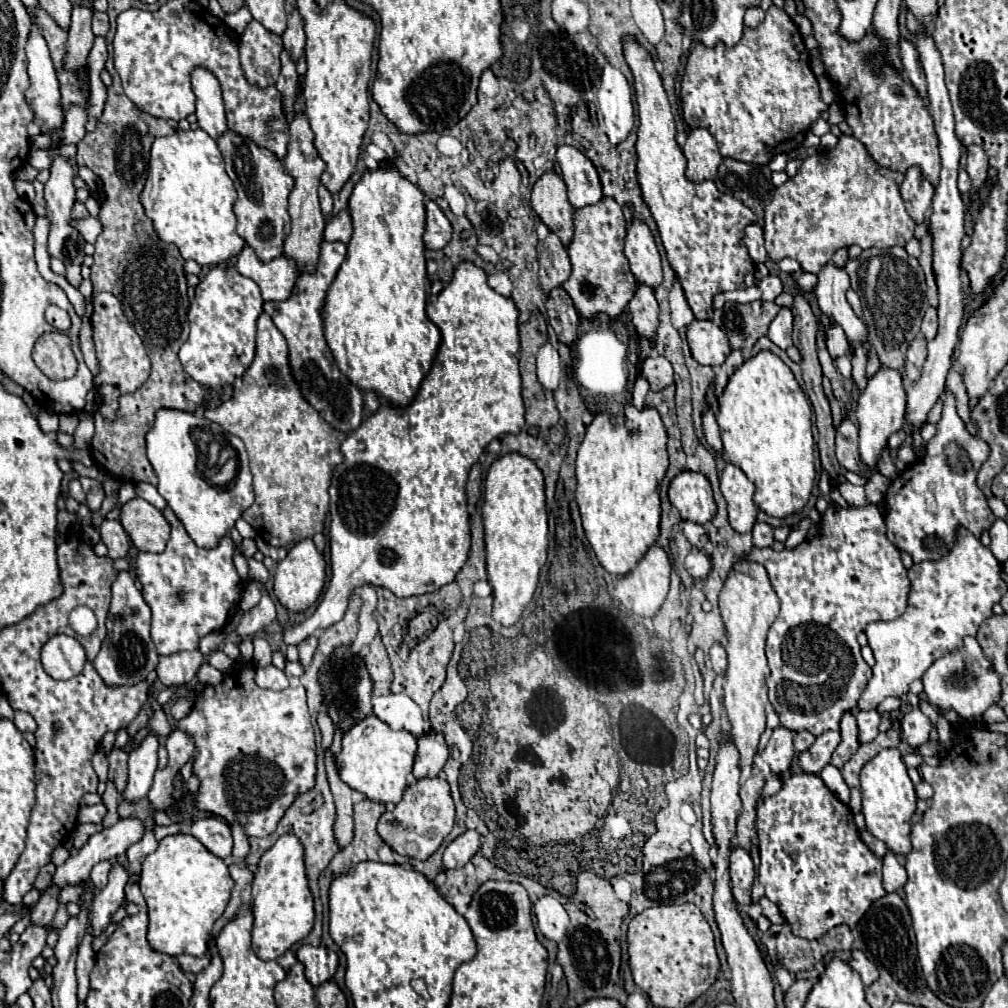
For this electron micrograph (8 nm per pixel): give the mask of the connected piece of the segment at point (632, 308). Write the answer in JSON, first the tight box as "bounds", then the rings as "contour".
{"bounds":[629,283,659,339],"contour":[[[639,283],[637,291],[633,295],[633,299],[629,301],[629,313],[633,317],[633,325],[635,329],[653,339],[655,329],[657,329],[657,317],[659,317],[659,305],[655,301],[653,289],[649,285]]]}

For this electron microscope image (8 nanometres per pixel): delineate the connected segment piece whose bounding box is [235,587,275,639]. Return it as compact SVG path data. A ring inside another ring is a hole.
M263 587L263 597L259 601L257 607L253 607L249 613L245 613L239 619L239 625L235 627L235 633L245 639L245 637L253 637L257 631L261 631L263 627L267 627L271 621L275 619L275 605L271 601L271 597L267 595L265 587Z

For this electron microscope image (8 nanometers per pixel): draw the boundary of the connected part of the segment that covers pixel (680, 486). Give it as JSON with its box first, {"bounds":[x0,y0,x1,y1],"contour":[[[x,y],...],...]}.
{"bounds":[669,473,717,525],"contour":[[[679,473],[669,485],[669,501],[679,509],[681,519],[699,525],[709,523],[717,511],[711,483],[703,473]]]}

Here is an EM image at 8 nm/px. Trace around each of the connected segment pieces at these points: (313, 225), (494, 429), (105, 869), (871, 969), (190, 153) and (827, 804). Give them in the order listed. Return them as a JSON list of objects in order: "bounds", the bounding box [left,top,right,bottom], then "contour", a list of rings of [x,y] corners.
[{"bounds":[283,115,325,271],"contour":[[[295,115],[293,123],[289,125],[291,141],[287,145],[287,155],[283,159],[287,171],[295,179],[295,187],[289,195],[289,215],[291,215],[291,231],[285,239],[285,255],[297,261],[299,271],[309,271],[313,263],[317,263],[317,251],[321,245],[321,235],[325,227],[325,217],[319,207],[319,197],[317,197],[317,187],[321,183],[321,173],[325,171],[325,161],[321,159],[319,151],[313,145],[313,131],[305,119],[305,115]]]},{"bounds":[283,263,525,645],"contour":[[[461,263],[455,269],[455,275],[451,279],[451,283],[439,293],[437,301],[427,305],[427,317],[437,325],[437,329],[441,331],[441,345],[437,351],[437,357],[433,361],[431,371],[425,375],[425,379],[421,381],[421,387],[415,395],[415,399],[407,405],[407,407],[397,407],[397,405],[389,405],[389,403],[381,403],[377,413],[369,415],[359,429],[355,429],[353,433],[349,433],[345,437],[345,441],[341,443],[341,453],[345,457],[345,461],[341,465],[335,467],[333,479],[331,479],[331,523],[329,523],[329,547],[331,547],[331,581],[329,587],[325,591],[325,597],[321,599],[317,611],[305,619],[301,625],[293,627],[291,631],[287,629],[283,633],[283,643],[285,645],[299,645],[305,637],[309,637],[317,627],[327,629],[329,625],[337,623],[347,607],[349,607],[349,597],[351,593],[361,587],[361,585],[375,585],[375,587],[385,587],[389,591],[393,591],[397,597],[411,597],[411,595],[421,595],[427,591],[435,591],[441,589],[443,585],[449,585],[457,571],[465,565],[469,547],[471,547],[471,523],[469,523],[469,513],[467,513],[467,495],[465,495],[465,481],[469,475],[469,469],[473,463],[477,463],[479,455],[483,453],[483,449],[489,445],[491,439],[501,437],[503,433],[519,433],[525,427],[525,405],[521,395],[521,375],[519,375],[519,361],[517,361],[517,351],[519,351],[519,331],[517,331],[517,307],[509,297],[503,297],[499,293],[495,293],[489,285],[487,285],[487,275],[475,267],[473,263]]]},{"bounds":[91,861,113,891],"contour":[[[105,861],[105,863],[97,863],[97,865],[93,867],[93,871],[91,871],[91,881],[93,881],[93,885],[95,885],[97,891],[101,891],[101,889],[105,887],[105,883],[107,883],[107,873],[109,873],[109,869],[111,869],[111,863],[113,863],[113,861]]]},{"bounds":[851,949,879,985],"contour":[[[853,949],[853,959],[851,959],[851,967],[861,975],[861,979],[863,979],[863,983],[865,985],[869,985],[869,983],[873,983],[877,977],[879,977],[879,973],[877,973],[877,967],[865,957],[865,953],[863,951],[857,951],[857,949]]]},{"bounds":[139,129,245,265],"contour":[[[177,129],[173,135],[157,137],[151,147],[149,159],[149,175],[145,187],[139,195],[139,201],[145,209],[145,215],[153,221],[153,229],[161,241],[177,245],[183,259],[193,259],[199,265],[219,265],[241,253],[245,241],[235,233],[237,219],[233,213],[233,203],[237,199],[233,181],[225,173],[223,157],[217,149],[213,137],[209,137],[203,129],[197,131],[181,131]]]},{"bounds":[757,775,885,939],"contour":[[[785,775],[783,789],[757,805],[757,835],[761,851],[759,883],[765,887],[767,899],[779,907],[797,937],[821,939],[835,925],[855,927],[869,905],[885,895],[881,885],[883,859],[861,841],[851,809],[827,789],[819,775]]]}]

